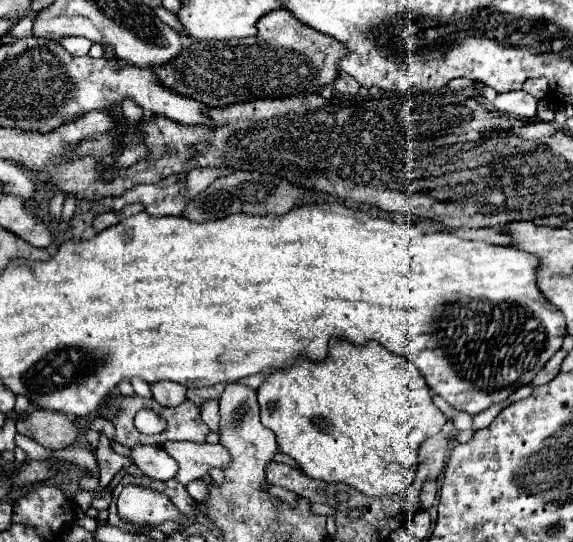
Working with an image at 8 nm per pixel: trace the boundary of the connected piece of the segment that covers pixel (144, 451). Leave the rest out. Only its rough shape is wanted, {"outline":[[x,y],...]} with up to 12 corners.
{"outline":[[134,446],[130,458],[154,480],[174,478],[160,446]]}

